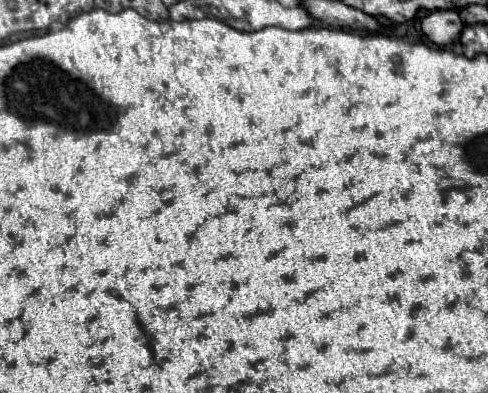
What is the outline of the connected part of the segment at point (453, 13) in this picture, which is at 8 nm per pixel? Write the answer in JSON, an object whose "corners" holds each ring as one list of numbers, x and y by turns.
{"corners":[[434,10,422,20,422,32,436,44,446,46,458,38,464,24,458,10]]}

